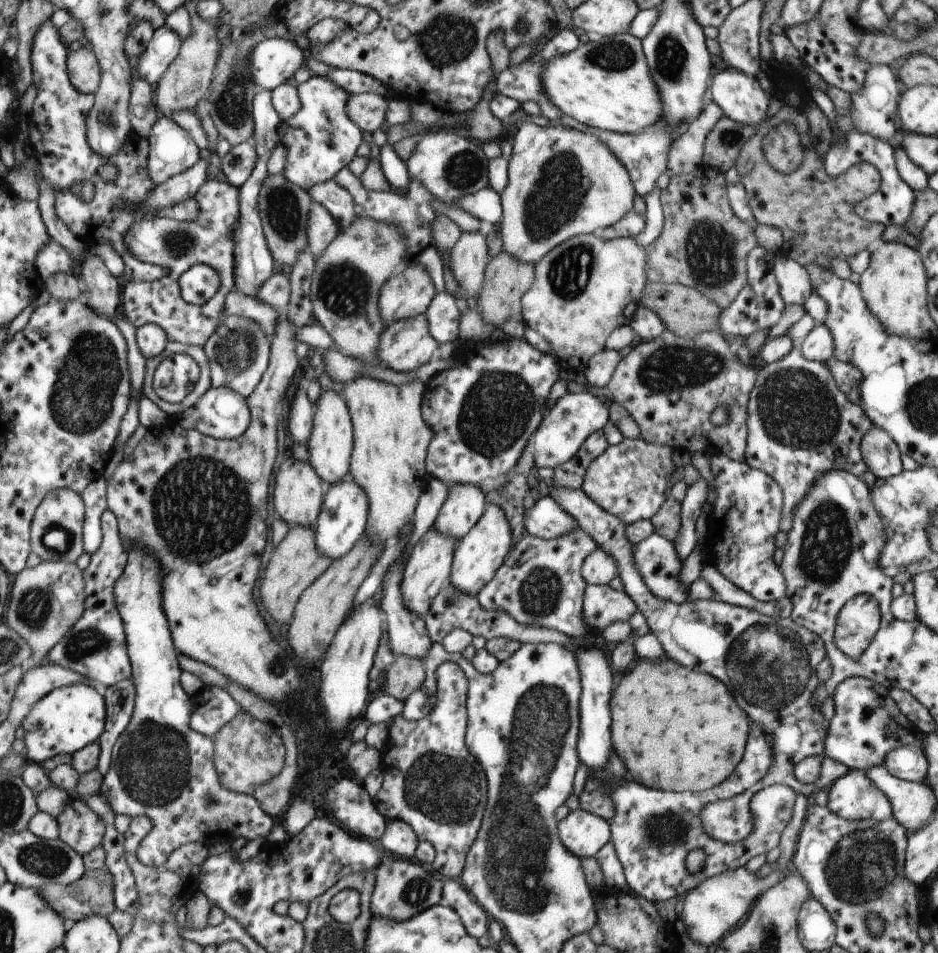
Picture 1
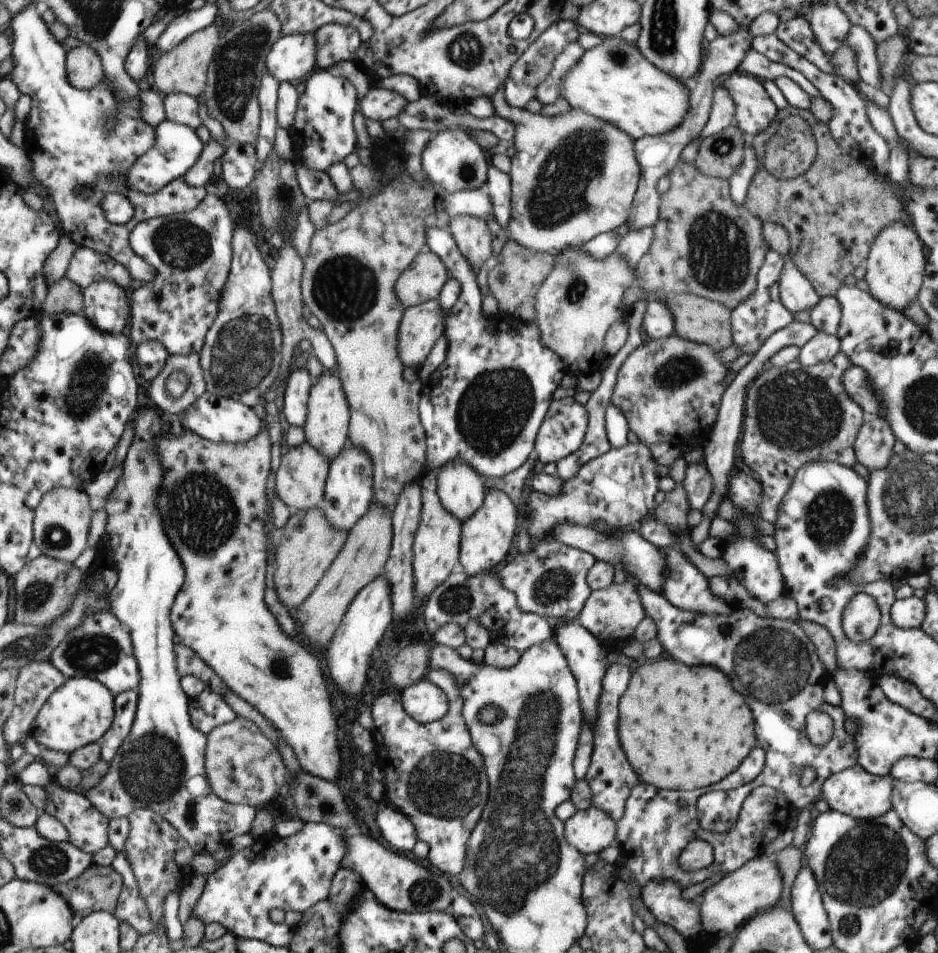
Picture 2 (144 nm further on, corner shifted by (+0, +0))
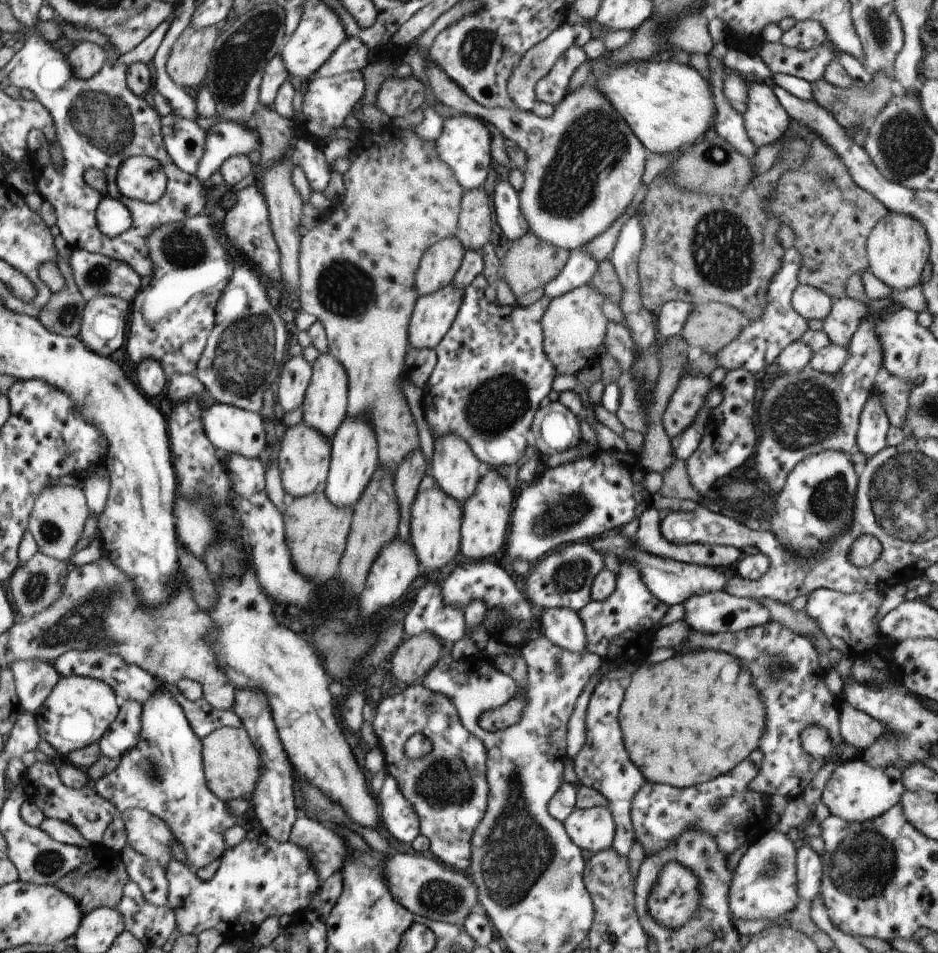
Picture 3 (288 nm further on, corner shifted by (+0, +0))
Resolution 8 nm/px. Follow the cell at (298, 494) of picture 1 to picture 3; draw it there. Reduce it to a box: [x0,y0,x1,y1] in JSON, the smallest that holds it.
[277,424,331,500]

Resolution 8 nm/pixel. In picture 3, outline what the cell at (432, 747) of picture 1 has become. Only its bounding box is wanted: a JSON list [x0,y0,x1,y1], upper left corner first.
[371,682,489,874]

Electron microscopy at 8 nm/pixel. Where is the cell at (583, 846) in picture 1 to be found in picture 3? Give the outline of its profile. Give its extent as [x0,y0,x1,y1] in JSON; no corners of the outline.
[563,806,615,852]

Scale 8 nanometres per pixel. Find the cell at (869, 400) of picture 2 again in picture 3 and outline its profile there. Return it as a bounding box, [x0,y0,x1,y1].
[867,368,909,428]

